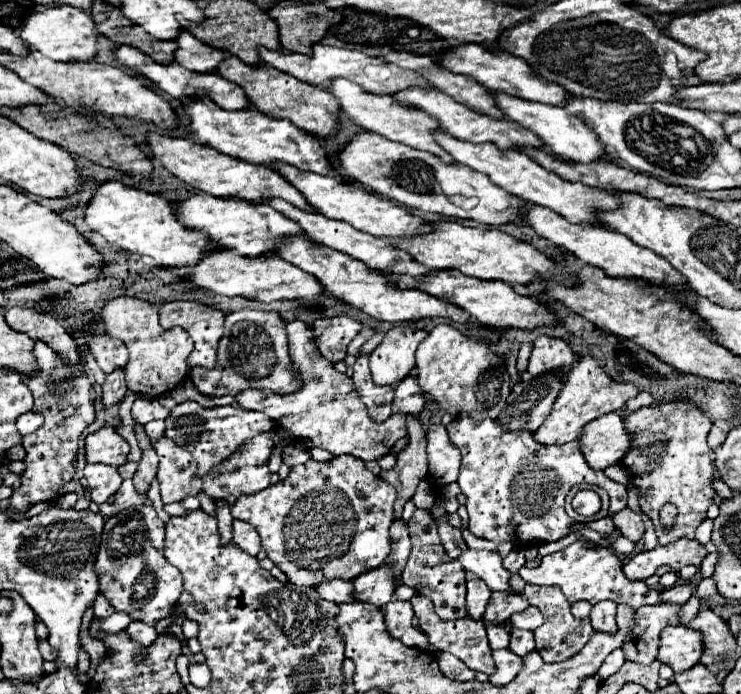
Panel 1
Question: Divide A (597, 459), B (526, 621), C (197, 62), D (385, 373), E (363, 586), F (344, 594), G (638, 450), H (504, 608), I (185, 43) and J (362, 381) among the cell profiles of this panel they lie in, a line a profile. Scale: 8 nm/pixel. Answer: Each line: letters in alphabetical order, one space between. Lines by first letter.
A
B
C I
D
E
F
G
H
J

